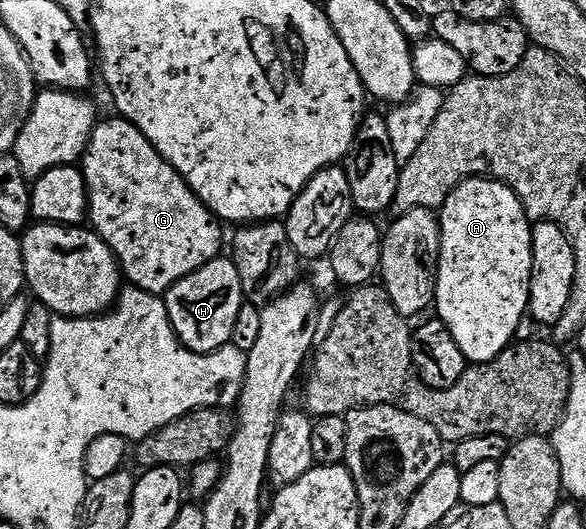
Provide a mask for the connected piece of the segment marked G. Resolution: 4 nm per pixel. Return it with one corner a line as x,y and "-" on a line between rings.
121,117
106,119
95,126
80,170
86,178
88,219
93,230
112,249
119,268
127,280
141,291
165,296
173,283
219,258
223,224
198,200
177,169
157,151
136,125

